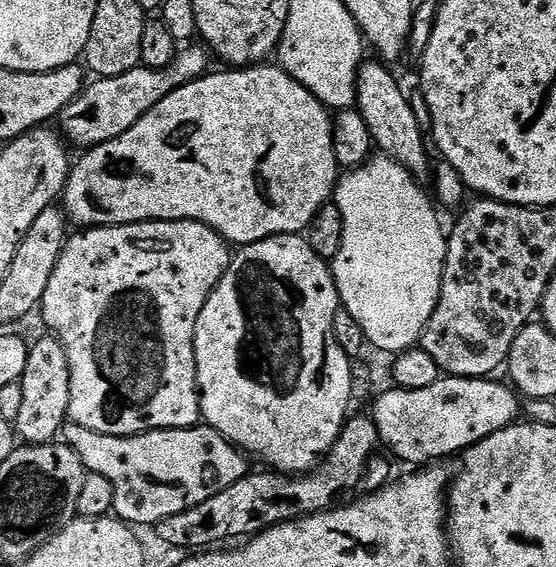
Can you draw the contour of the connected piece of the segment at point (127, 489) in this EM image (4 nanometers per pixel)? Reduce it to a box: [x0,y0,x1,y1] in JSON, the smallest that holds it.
[61,421,249,528]

